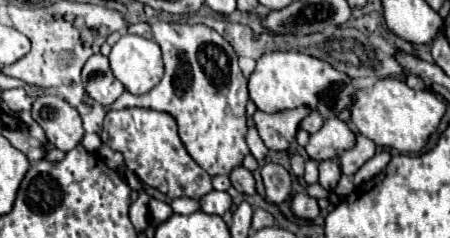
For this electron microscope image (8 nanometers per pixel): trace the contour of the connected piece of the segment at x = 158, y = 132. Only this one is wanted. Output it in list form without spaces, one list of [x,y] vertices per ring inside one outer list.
[[[148,108],[110,110],[104,118],[104,130],[100,138],[104,144],[124,154],[126,166],[134,170],[146,186],[160,190],[172,200],[182,196],[200,200],[204,194],[212,192],[212,176],[190,158],[188,150],[178,138],[178,124],[166,112]]]

